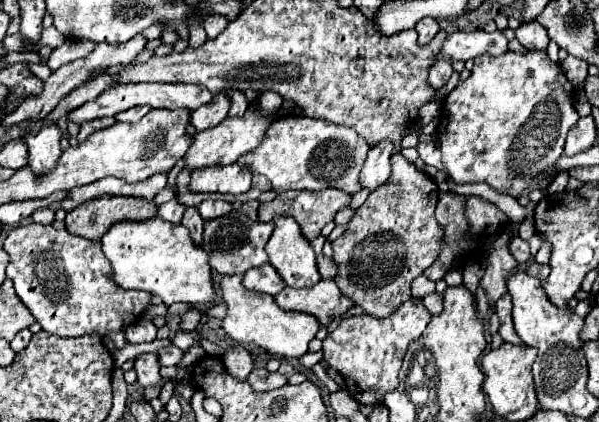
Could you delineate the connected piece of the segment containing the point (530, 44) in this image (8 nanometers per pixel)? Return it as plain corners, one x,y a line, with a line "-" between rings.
525,22
515,30
515,38
529,50
547,50
551,38
547,38
547,30
539,26
539,22

